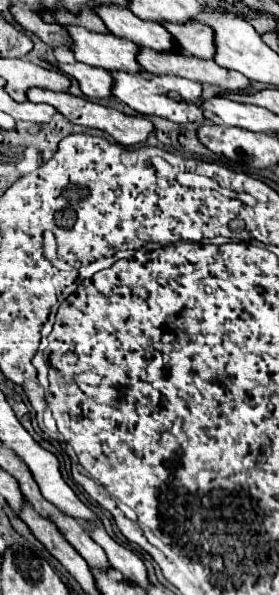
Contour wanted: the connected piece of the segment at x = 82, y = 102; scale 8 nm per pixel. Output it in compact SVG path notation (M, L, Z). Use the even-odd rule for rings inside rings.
M30 88L28 90L28 100L32 102L46 102L50 106L54 106L62 116L66 116L70 122L80 124L80 126L88 126L88 128L98 128L106 134L110 134L120 146L136 146L136 144L144 144L148 140L150 134L154 134L154 126L150 120L146 118L136 118L136 116L126 116L118 110L106 108L98 102L92 102L88 98L78 98L70 92L52 92L52 90L42 90L42 88Z

